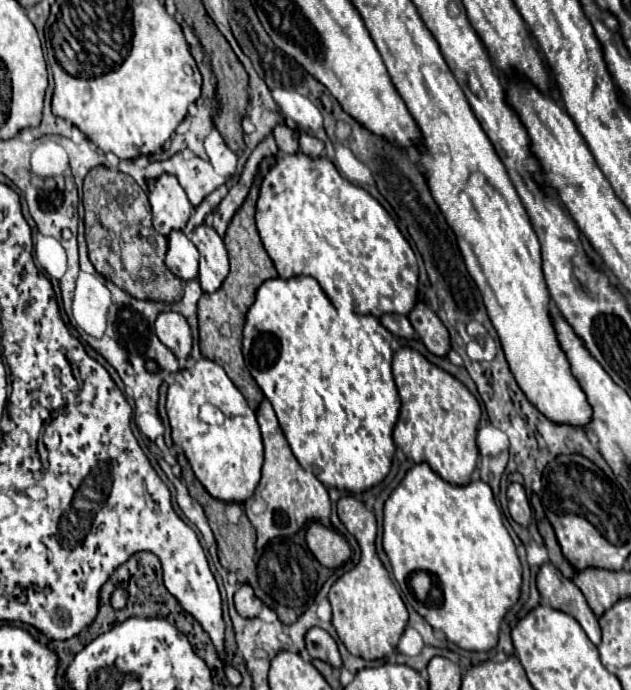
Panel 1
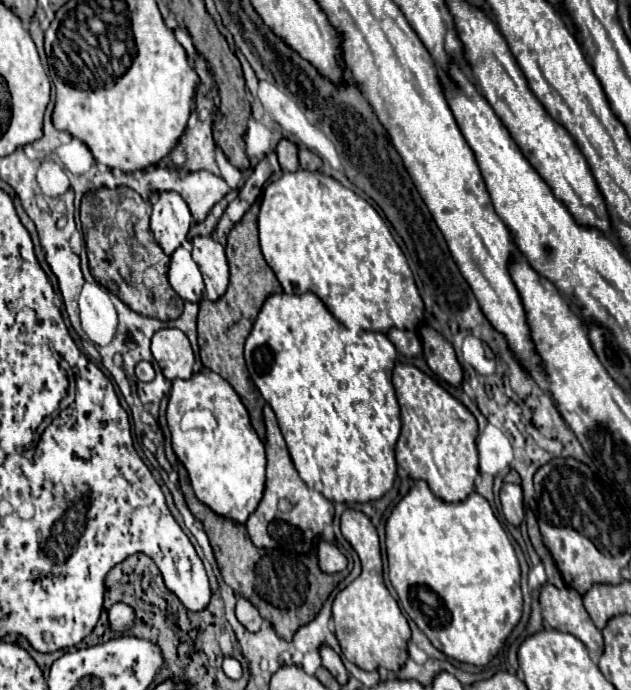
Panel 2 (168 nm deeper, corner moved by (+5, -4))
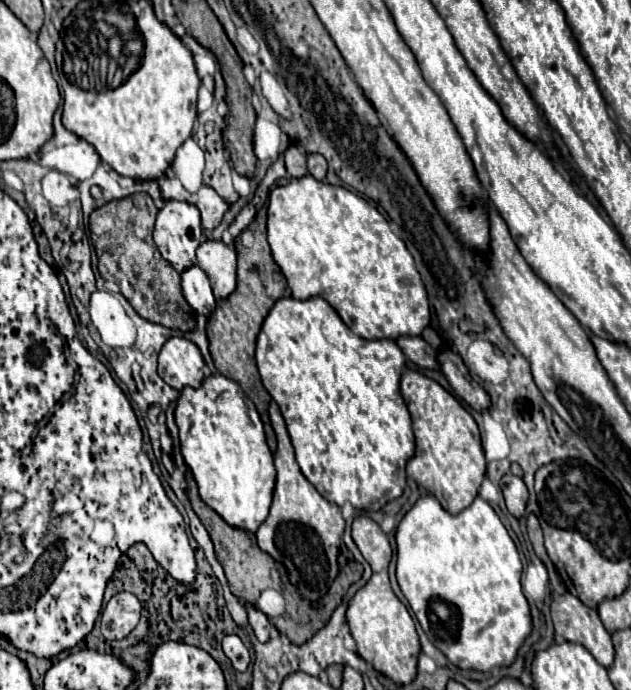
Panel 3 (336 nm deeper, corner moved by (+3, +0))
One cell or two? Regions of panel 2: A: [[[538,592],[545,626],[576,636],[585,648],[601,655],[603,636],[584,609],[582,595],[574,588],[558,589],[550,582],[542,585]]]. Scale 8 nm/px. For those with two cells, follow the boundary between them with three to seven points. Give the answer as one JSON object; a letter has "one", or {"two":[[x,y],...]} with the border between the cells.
{"A":"one"}

